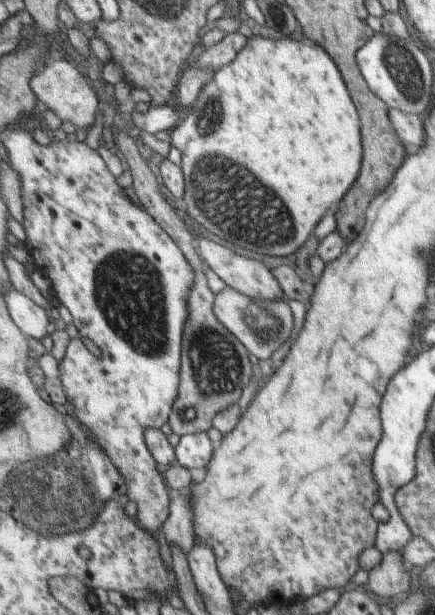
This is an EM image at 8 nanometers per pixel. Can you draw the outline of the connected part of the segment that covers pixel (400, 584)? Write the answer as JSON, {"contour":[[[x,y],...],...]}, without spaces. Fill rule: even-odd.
{"contour":[[[401,552],[384,553],[381,562],[368,575],[368,593],[379,598],[401,597],[413,582],[414,573],[402,564]]]}

